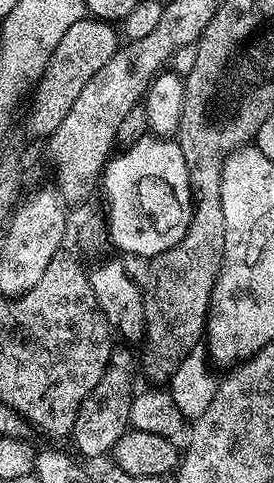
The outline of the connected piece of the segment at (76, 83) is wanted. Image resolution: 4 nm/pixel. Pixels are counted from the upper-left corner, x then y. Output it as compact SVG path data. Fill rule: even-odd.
M86 16L78 20L78 24L71 26L62 35L62 40L58 40L58 48L54 48L44 73L39 75L40 87L36 90L36 99L33 100L28 114L29 132L41 140L51 136L58 124L66 120L66 112L70 112L74 100L78 100L83 86L108 63L110 56L114 56L114 52L120 49L121 45L122 38L117 27L101 18Z

